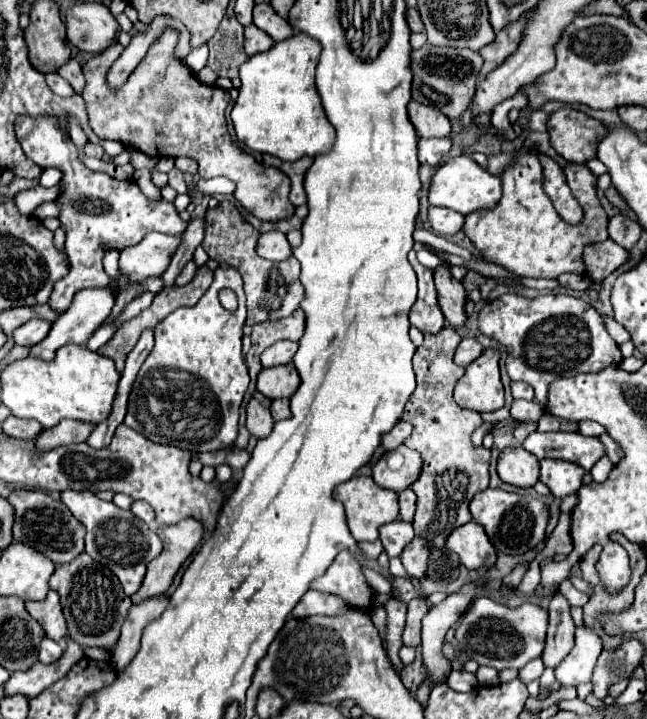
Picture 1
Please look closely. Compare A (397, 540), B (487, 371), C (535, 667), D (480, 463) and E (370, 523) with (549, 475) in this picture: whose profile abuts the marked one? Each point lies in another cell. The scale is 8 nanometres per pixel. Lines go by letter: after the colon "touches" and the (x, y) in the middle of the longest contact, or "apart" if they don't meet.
A: apart
B: apart
C: apart
D: apart
E: apart

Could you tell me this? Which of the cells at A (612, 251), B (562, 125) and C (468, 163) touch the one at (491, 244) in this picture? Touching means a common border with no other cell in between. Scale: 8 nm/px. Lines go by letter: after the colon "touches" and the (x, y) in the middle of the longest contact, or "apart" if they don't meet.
A: touches (583, 250)
B: touches (578, 163)
C: touches (495, 204)

